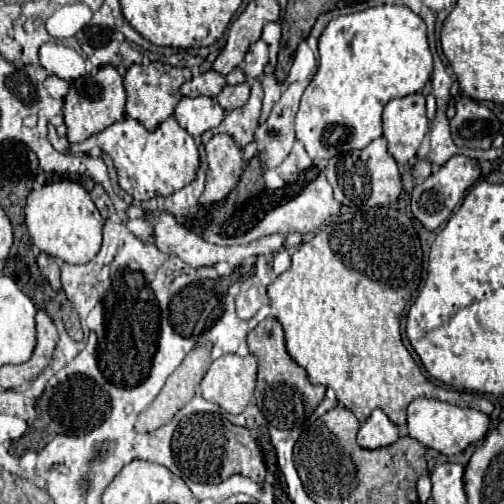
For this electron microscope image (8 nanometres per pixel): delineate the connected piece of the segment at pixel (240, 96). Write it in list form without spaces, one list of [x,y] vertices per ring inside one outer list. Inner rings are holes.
[[[244,82],[244,84],[236,84],[236,86],[226,86],[216,96],[216,100],[218,100],[220,108],[230,112],[230,110],[244,106],[248,102],[248,96],[250,96],[250,86],[248,86],[248,82]]]

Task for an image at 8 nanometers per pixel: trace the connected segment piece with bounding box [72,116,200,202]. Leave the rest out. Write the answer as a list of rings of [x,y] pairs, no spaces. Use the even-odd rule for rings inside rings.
[[[174,116],[162,122],[156,132],[148,132],[138,120],[124,118],[122,122],[104,128],[88,142],[72,144],[74,154],[88,154],[92,148],[100,148],[112,158],[118,170],[120,188],[126,194],[130,194],[136,202],[150,200],[156,196],[170,196],[178,192],[196,178],[196,170],[200,166],[200,152],[194,138],[176,122]]]

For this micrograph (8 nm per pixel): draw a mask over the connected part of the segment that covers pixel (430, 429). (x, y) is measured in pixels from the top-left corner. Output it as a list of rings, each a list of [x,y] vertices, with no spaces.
[[[418,398],[408,406],[408,436],[446,456],[456,456],[472,442],[482,440],[488,432],[488,426],[490,422],[484,412],[474,408],[460,408],[442,400]]]

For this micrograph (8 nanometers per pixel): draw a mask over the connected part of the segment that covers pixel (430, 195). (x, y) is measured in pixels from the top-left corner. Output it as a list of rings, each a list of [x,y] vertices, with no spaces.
[[[463,155],[452,156],[436,172],[432,172],[424,182],[414,186],[412,202],[410,202],[410,210],[412,210],[414,218],[420,220],[426,230],[438,230],[450,218],[450,214],[454,212],[458,202],[462,202],[464,192],[478,178],[480,178],[480,166],[478,166],[478,162],[474,158],[468,158],[468,156]]]

